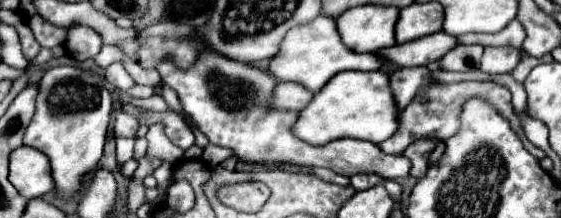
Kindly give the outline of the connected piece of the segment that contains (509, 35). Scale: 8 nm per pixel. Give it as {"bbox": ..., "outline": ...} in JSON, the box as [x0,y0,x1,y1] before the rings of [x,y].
{"bbox":[458,21,526,47],"outline":[[[512,21],[506,29],[502,29],[502,33],[496,35],[462,35],[458,37],[464,43],[480,43],[484,47],[488,45],[514,45],[514,47],[522,47],[522,41],[526,37],[526,31],[522,29],[520,21]]]}

